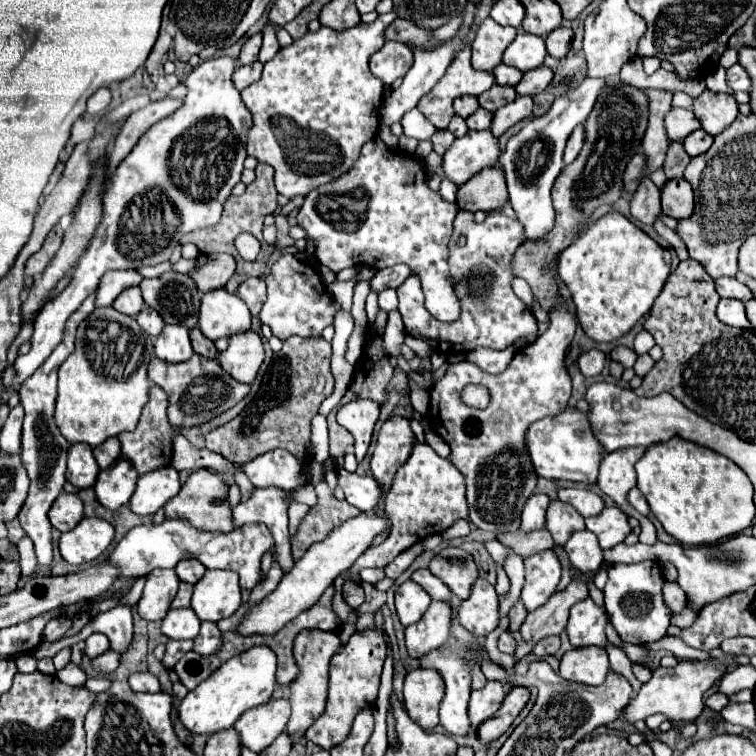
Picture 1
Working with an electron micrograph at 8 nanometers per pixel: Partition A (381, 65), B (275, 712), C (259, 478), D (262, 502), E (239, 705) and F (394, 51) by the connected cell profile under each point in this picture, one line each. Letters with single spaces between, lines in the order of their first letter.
A F
B
C
D
E

